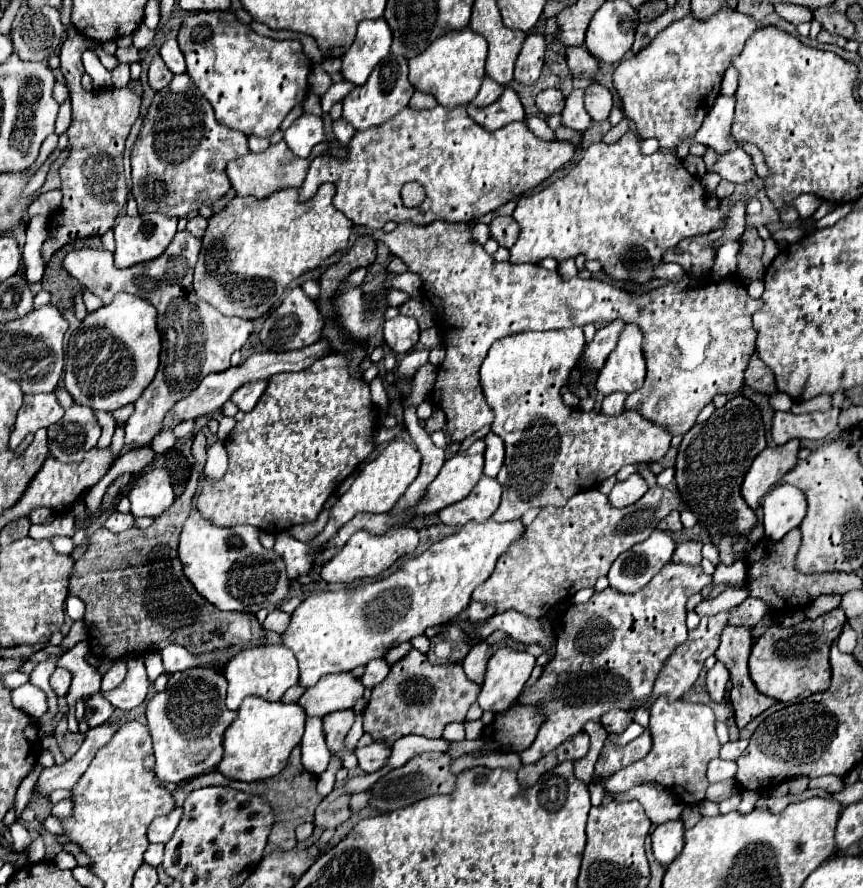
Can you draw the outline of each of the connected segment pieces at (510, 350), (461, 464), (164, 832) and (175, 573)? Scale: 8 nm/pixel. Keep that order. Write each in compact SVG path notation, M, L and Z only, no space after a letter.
M581 327L543 331L543 333L519 333L495 341L485 357L481 369L481 387L495 413L491 431L497 433L507 449L507 471L499 471L497 481L501 483L503 497L499 509L493 513L497 521L515 521L521 519L531 507L563 507L567 499L575 493L597 489L607 477L615 475L623 465L631 463L655 463L659 461L669 445L673 435L657 423L651 423L637 411L625 411L617 417L609 417L599 411L581 411L567 407L559 397L559 389L565 385L571 375L577 359L585 347L585 337Z
M479 439L467 451L461 451L443 463L439 475L431 487L427 487L427 495L423 495L423 503L419 503L415 517L439 513L471 493L483 475L483 447L485 443Z
M179 807L173 809L171 813L163 815L163 817L155 817L147 829L149 843L167 843L179 825L179 819L181 819Z
M199 431L195 435L193 457L195 457L195 467L191 471L191 477L189 477L189 483L187 483L183 495L159 519L155 519L151 527L147 527L143 531L127 529L123 533L111 533L109 529L101 527L89 537L89 541L91 541L89 549L75 561L69 591L71 591L71 595L83 599L87 605L83 621L89 631L89 649L97 657L107 657L107 659L117 657L119 659L119 657L125 657L125 653L141 655L141 653L149 653L149 651L161 651L171 643L183 645L193 655L227 649L227 647L251 649L251 647L267 645L265 637L263 637L263 629L255 615L219 611L207 599L203 599L195 591L195 587L187 581L187 577L183 575L181 561L177 559L177 545L179 545L179 535L181 535L183 523L191 511L191 501L197 491L199 477L201 477L205 461L207 461L207 441L205 441L203 431Z

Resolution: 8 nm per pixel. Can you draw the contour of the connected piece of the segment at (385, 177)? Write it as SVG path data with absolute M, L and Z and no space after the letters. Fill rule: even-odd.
M437 105L435 109L405 107L393 119L389 119L387 123L381 123L379 127L355 131L355 135L351 137L351 143L347 143L347 157L343 159L329 157L329 155L315 157L309 163L309 171L299 189L299 203L305 203L307 199L311 199L315 191L319 189L319 185L333 183L335 185L335 197L333 197L335 209L341 211L349 221L357 225L363 223L367 227L381 229L387 221L427 225L439 219L451 221L451 223L457 223L457 221L467 223L467 221L475 221L495 211L497 207L541 185L559 167L571 161L577 147L579 145L571 141L539 139L527 129L525 121L505 125L503 129L497 129L497 131L487 131L467 115L463 105L459 105L457 109L445 109L441 105ZM409 181L417 181L427 191L427 199L415 209L407 209L401 203L401 187Z

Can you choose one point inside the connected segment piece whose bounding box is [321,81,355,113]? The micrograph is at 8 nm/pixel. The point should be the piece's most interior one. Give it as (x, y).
(336, 92)

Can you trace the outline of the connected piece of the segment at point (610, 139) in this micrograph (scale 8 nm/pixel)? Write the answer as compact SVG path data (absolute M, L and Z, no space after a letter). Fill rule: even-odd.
M623 119L619 125L615 125L615 127L603 137L603 141L605 141L605 143L615 143L615 141L619 141L627 131L629 131L629 121Z

